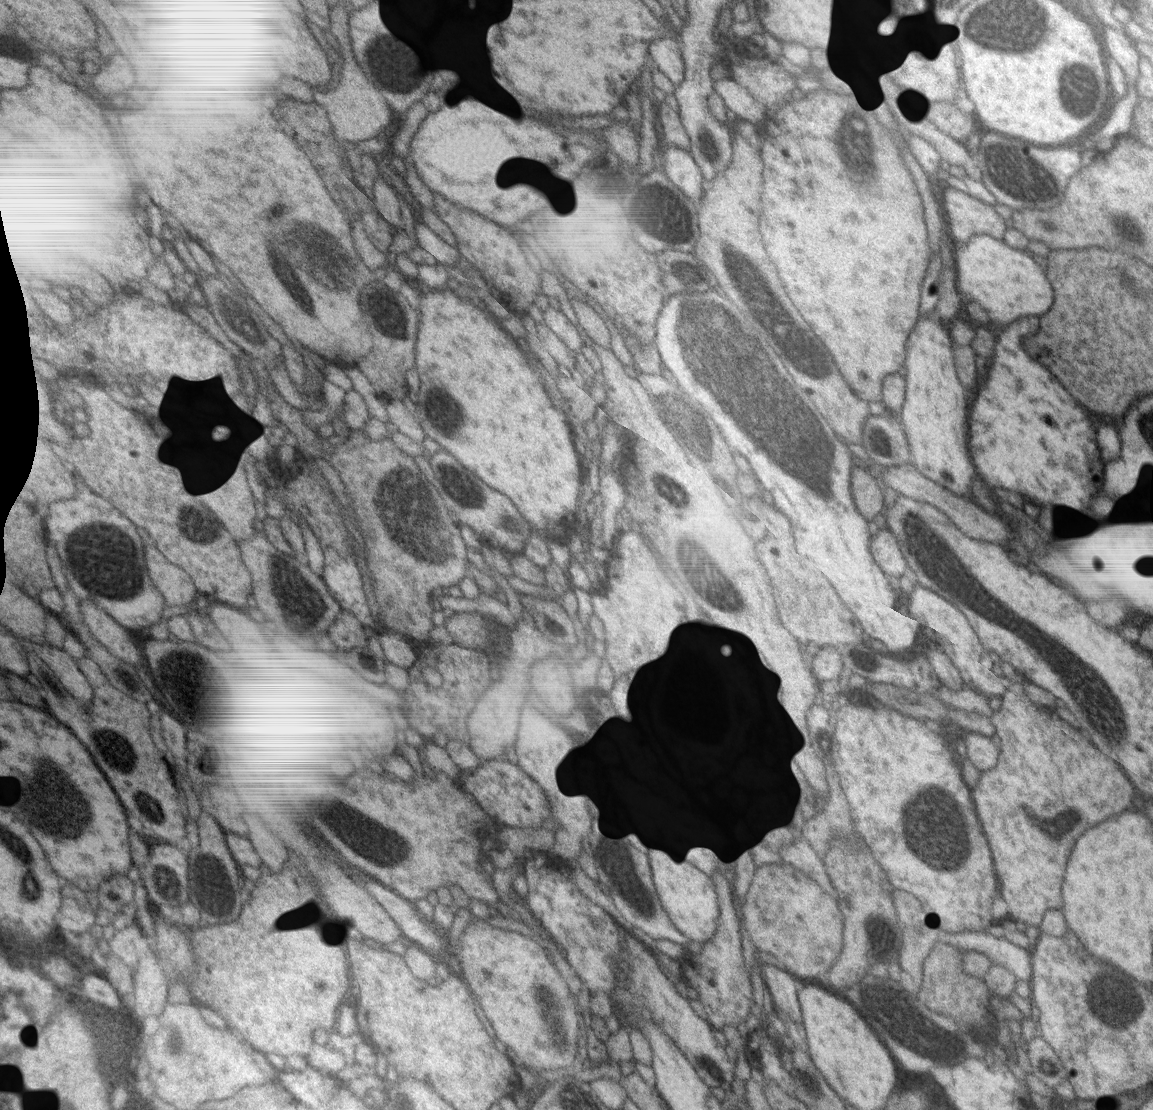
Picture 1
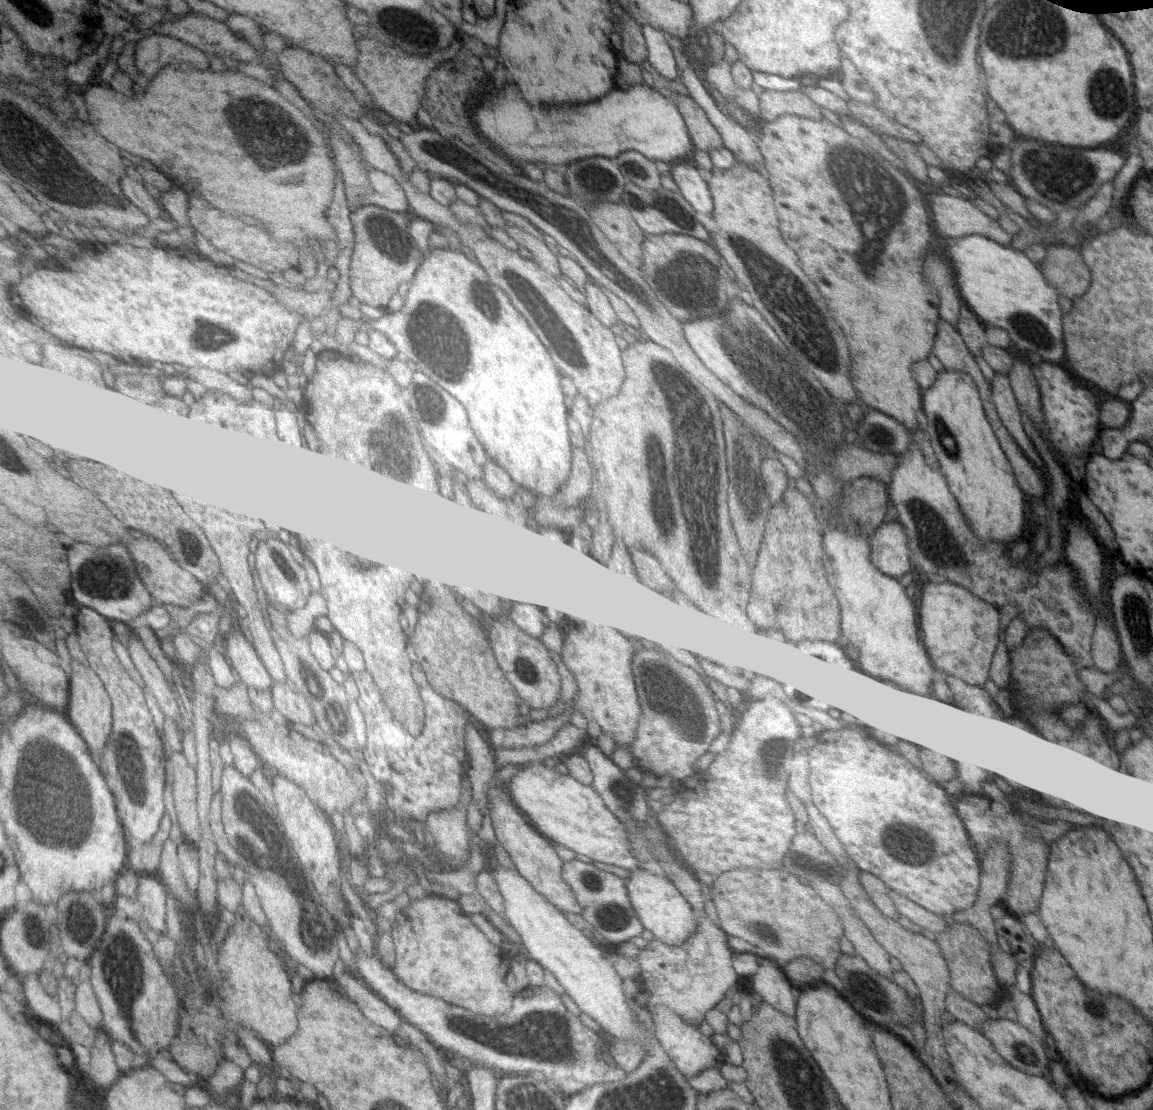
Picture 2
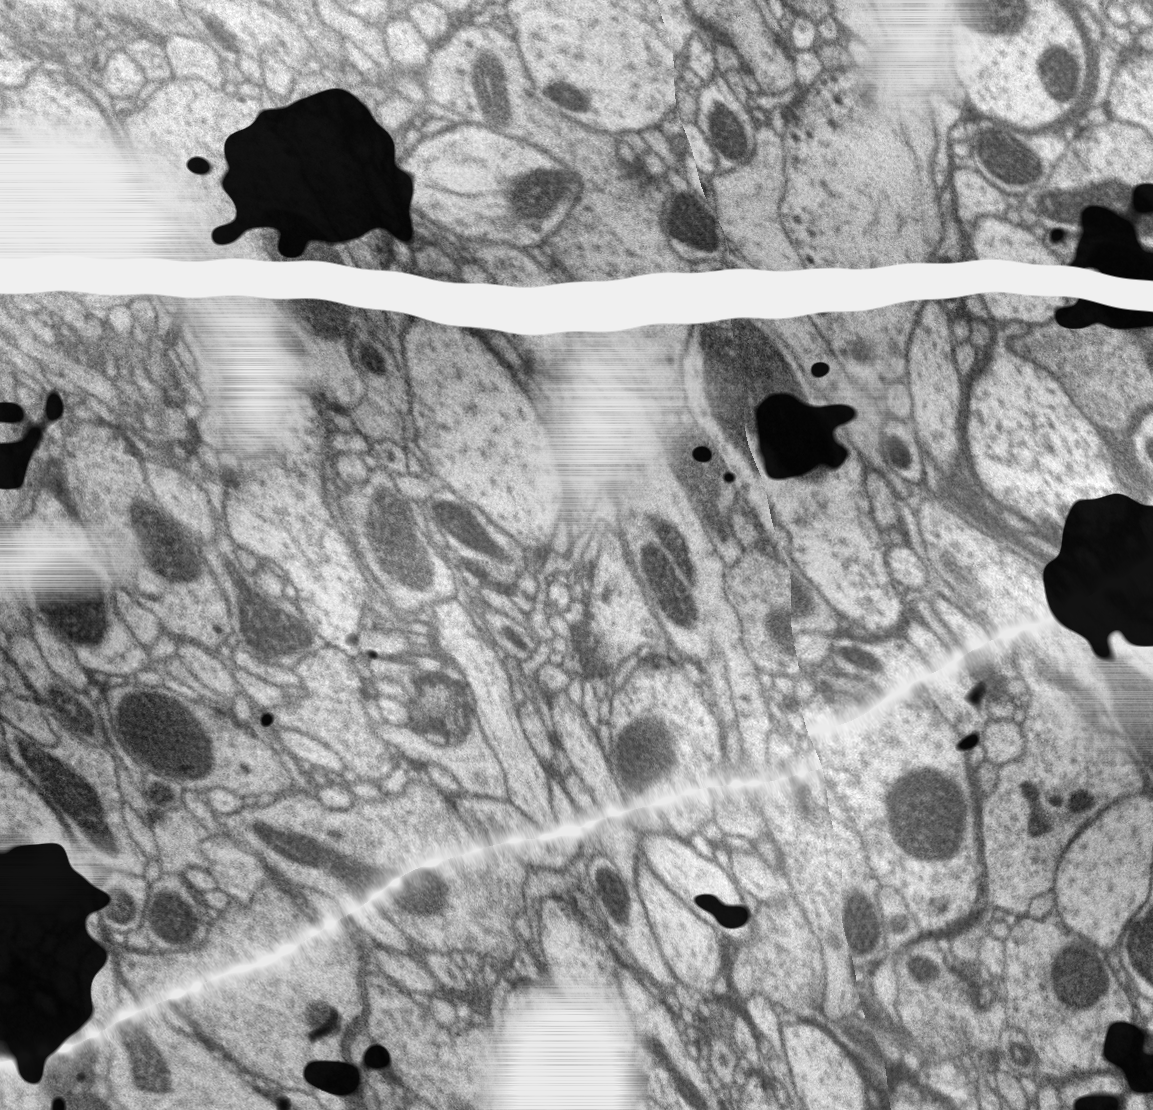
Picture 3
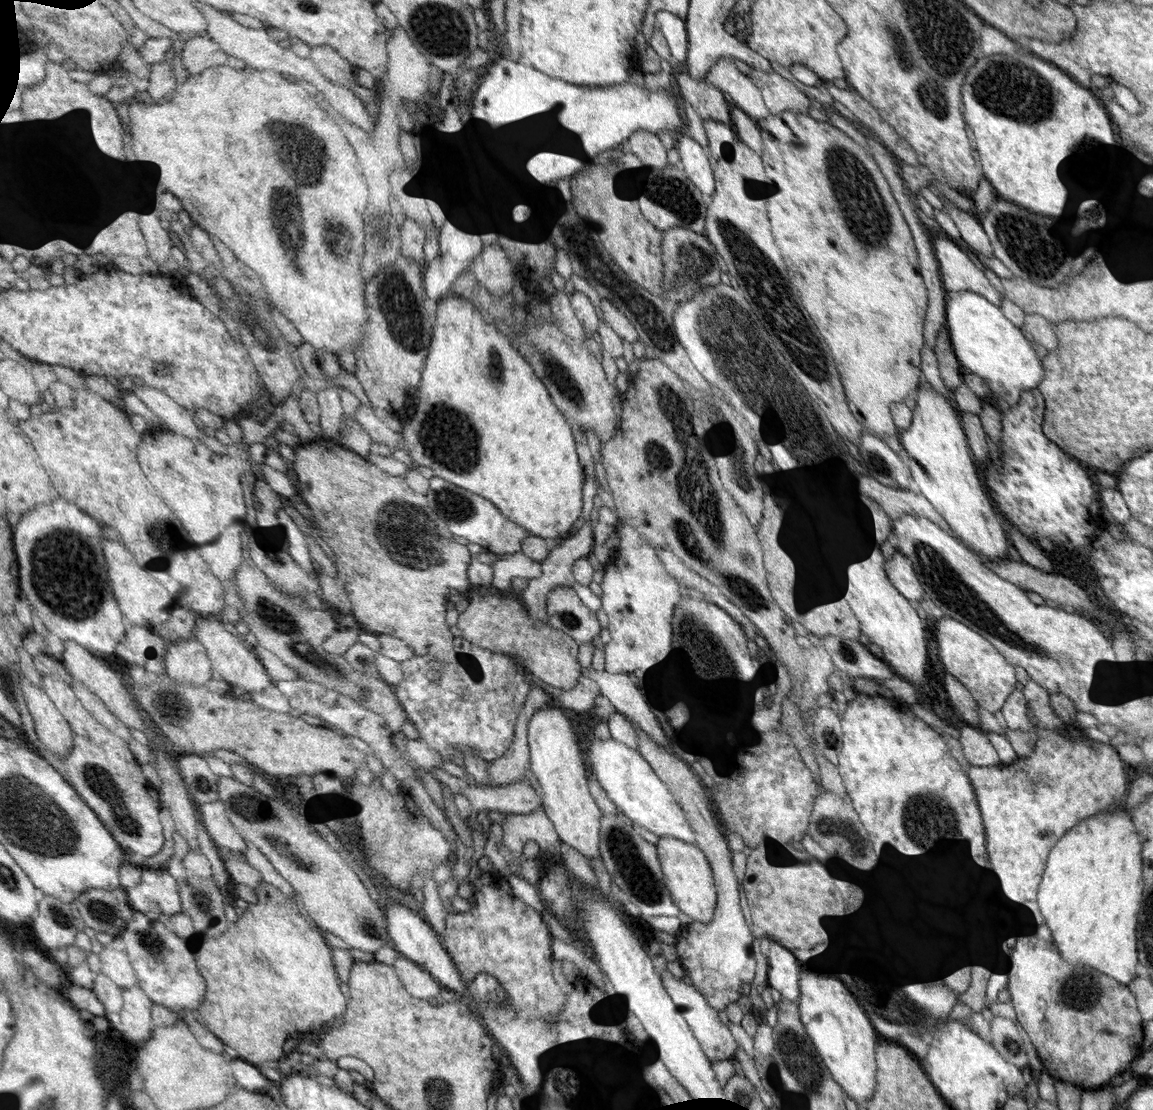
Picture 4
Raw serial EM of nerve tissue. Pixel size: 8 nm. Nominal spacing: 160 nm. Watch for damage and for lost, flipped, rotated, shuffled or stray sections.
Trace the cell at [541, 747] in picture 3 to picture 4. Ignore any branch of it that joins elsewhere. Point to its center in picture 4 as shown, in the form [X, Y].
[495, 620]

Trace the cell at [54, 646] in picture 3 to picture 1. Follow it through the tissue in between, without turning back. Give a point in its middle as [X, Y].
[119, 640]

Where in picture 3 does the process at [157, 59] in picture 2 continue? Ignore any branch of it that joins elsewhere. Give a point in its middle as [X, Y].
[191, 57]

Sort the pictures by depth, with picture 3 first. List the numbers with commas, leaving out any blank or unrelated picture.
3, 1, 4, 2

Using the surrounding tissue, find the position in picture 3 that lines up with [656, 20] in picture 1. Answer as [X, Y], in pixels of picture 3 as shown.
[678, 10]

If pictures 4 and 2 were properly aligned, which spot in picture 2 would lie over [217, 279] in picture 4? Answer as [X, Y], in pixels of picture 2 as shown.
[217, 248]

